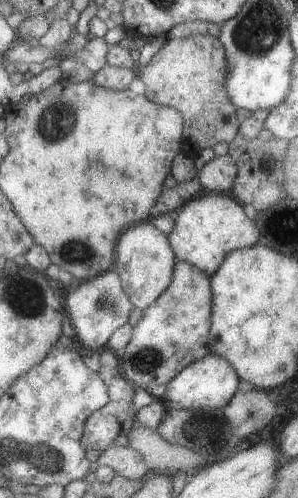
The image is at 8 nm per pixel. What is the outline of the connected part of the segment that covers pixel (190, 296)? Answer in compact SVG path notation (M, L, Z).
M177 261L174 264L174 276L170 286L142 312L142 318L132 328L132 338L120 358L121 370L125 378L136 389L149 390L154 385L166 385L178 372L182 372L188 364L213 354L209 346L209 331L212 327L212 292L210 277L190 263Z

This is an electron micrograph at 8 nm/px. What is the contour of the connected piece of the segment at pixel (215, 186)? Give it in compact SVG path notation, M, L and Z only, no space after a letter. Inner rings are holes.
M229 154L225 156L215 155L202 168L198 178L205 192L231 194L236 183L237 173L236 162Z

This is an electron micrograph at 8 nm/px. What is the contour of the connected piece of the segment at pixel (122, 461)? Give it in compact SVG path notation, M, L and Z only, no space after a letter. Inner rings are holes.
M111 446L102 454L101 464L109 465L119 476L126 479L140 480L149 471L142 456L130 446Z

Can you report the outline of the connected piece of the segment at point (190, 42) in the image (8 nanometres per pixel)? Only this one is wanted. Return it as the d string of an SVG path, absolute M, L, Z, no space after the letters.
M200 33L168 39L152 60L137 71L146 88L145 98L182 114L184 142L181 151L188 156L195 157L203 149L218 143L230 143L239 135L237 109L224 88L228 66L224 46L218 37Z

